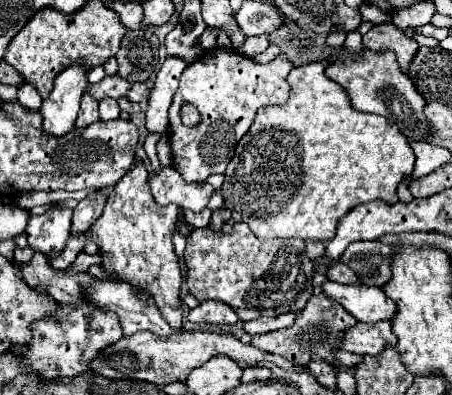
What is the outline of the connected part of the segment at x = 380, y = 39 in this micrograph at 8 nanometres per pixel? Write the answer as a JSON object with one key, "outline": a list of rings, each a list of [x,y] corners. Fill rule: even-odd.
{"outline":[[[381,23],[373,25],[371,31],[363,35],[363,45],[369,49],[391,49],[397,55],[397,63],[403,71],[407,71],[407,65],[419,47],[413,37],[407,37],[397,25],[393,23]]]}

